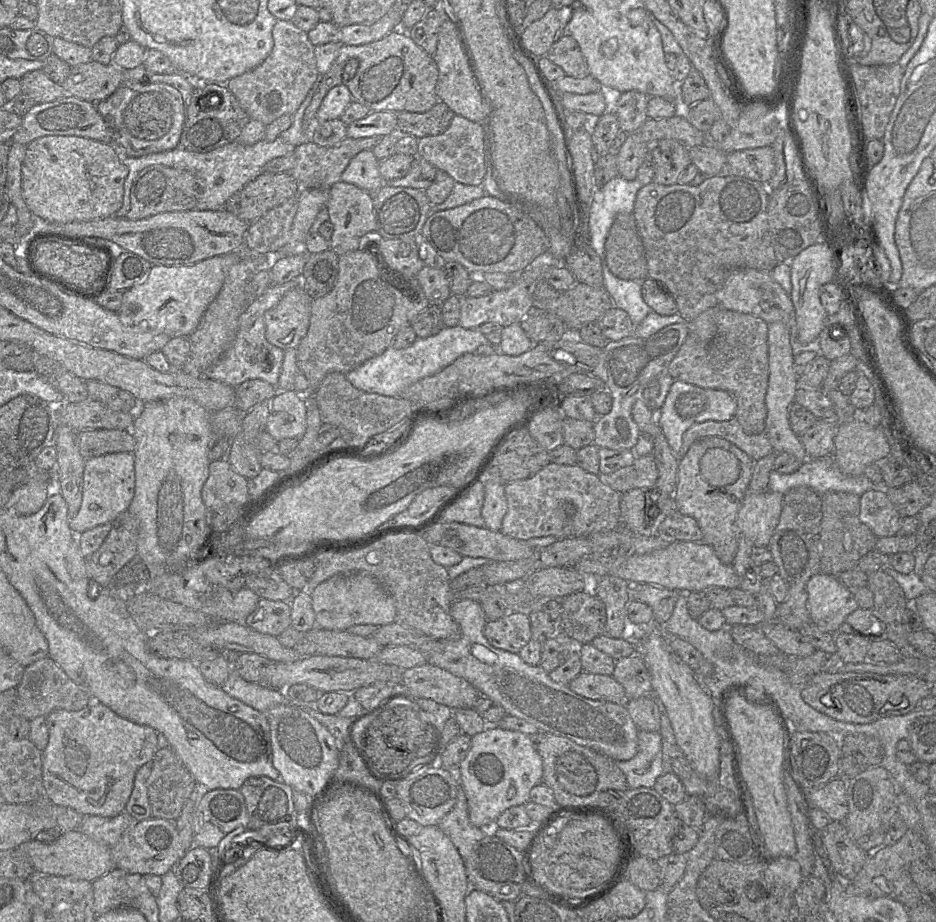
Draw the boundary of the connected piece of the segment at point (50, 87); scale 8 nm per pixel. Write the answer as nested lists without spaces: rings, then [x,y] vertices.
[[[42,69],[25,73],[19,81],[21,92],[35,104],[52,102],[65,95],[62,85],[53,82]]]

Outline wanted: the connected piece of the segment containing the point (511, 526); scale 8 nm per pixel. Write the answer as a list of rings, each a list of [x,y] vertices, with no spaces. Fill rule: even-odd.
[[[550,462],[528,479],[507,483],[505,497],[508,509],[500,532],[521,541],[546,536],[557,539],[587,537],[610,532],[621,524],[621,494],[608,486],[601,474],[593,475],[577,465]],[[564,503],[575,506],[573,516],[566,514]]]

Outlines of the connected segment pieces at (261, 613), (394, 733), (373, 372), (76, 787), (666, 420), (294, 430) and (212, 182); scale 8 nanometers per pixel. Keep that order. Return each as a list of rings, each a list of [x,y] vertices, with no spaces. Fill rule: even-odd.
[[[260,599],[256,609],[244,620],[243,623],[260,633],[278,637],[288,627],[291,627],[290,602]]]
[[[397,698],[355,723],[351,740],[363,758],[370,773],[376,778],[392,775],[405,776],[418,765],[424,763],[435,747],[434,728],[419,714],[415,702]]]
[[[461,326],[444,327],[439,333],[428,338],[417,338],[415,342],[404,349],[396,349],[392,346],[387,348],[381,355],[373,357],[354,370],[346,374],[349,382],[357,389],[367,393],[376,393],[383,396],[402,397],[402,393],[410,385],[422,378],[432,376],[453,363],[457,358],[466,353],[473,353],[480,345],[491,345],[494,354],[502,354],[499,346],[492,345],[486,336],[477,329],[466,329]]]
[[[97,701],[78,711],[56,709],[46,716],[46,721],[49,741],[42,751],[44,796],[83,816],[115,817],[122,813],[137,770],[151,762],[158,750],[156,730],[124,719]]]
[[[674,380],[664,404],[657,411],[656,421],[672,452],[677,454],[682,446],[683,434],[690,426],[705,421],[728,421],[735,417],[735,411],[736,400],[727,391],[701,388],[681,380]]]
[[[278,391],[270,401],[266,431],[276,440],[301,439],[307,429],[304,397],[296,391]]]
[[[280,137],[268,142],[262,139],[252,145],[243,145],[233,141],[222,147],[205,153],[190,152],[178,147],[158,153],[147,154],[140,157],[122,155],[121,162],[127,168],[127,176],[123,184],[123,201],[120,209],[112,216],[124,218],[130,209],[130,189],[138,173],[152,165],[163,165],[171,168],[184,169],[196,176],[200,187],[200,198],[195,210],[217,211],[225,210],[227,200],[246,184],[256,179],[264,172],[264,166],[270,160],[283,157],[292,152],[292,147],[284,143]]]

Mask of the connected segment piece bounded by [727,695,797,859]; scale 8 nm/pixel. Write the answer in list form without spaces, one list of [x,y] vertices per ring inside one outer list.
[[[734,695],[727,705],[732,732],[739,744],[741,769],[754,805],[765,859],[793,858],[797,852],[787,805],[787,781],[782,767],[784,736],[772,710],[764,704],[750,704]]]

